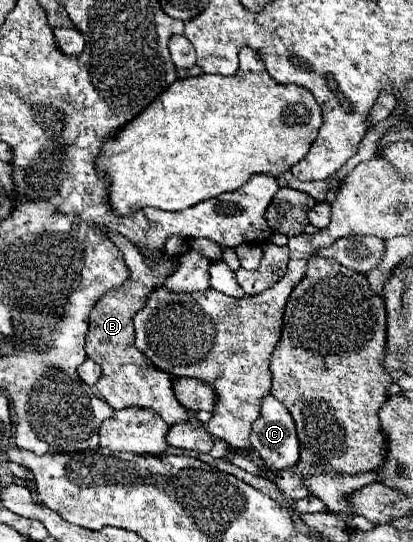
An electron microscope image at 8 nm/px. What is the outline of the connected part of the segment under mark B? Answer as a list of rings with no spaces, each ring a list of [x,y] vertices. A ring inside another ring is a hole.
[[[110,231],[108,233],[111,241],[121,248],[121,252],[125,254],[125,264],[131,272],[129,280],[119,286],[117,290],[109,290],[109,294],[105,294],[97,306],[91,312],[91,322],[89,322],[89,332],[87,332],[87,340],[85,340],[85,352],[87,356],[97,362],[101,366],[101,378],[95,384],[99,394],[115,408],[131,408],[131,406],[139,406],[139,408],[153,408],[167,424],[177,424],[177,422],[187,422],[189,420],[189,412],[177,402],[177,398],[173,398],[173,386],[171,386],[171,376],[157,370],[135,346],[135,330],[133,330],[133,314],[137,310],[141,310],[147,302],[147,296],[153,292],[153,288],[161,286],[165,282],[165,278],[169,274],[173,274],[175,270],[175,262],[177,258],[173,258],[171,262],[151,262],[149,258],[145,258],[133,242],[129,242],[127,238],[121,234]]]

